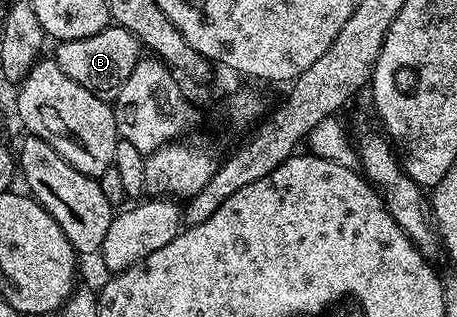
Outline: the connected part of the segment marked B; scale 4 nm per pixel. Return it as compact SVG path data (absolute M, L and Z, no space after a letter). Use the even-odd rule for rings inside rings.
M109 25L90 37L62 39L55 44L54 58L58 69L66 77L78 81L82 89L90 89L99 99L115 100L117 93L126 85L126 77L134 73L134 65L142 58L142 45L126 29Z

